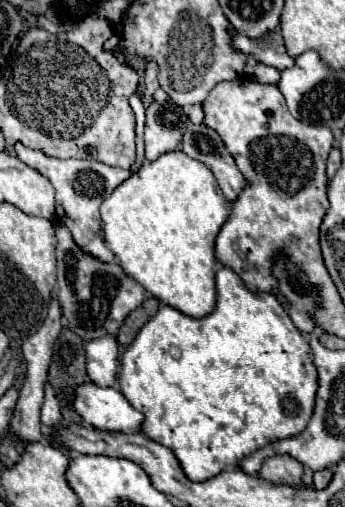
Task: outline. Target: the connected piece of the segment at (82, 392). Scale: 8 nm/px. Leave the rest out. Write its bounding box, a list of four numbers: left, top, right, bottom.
[73,382,143,432]

